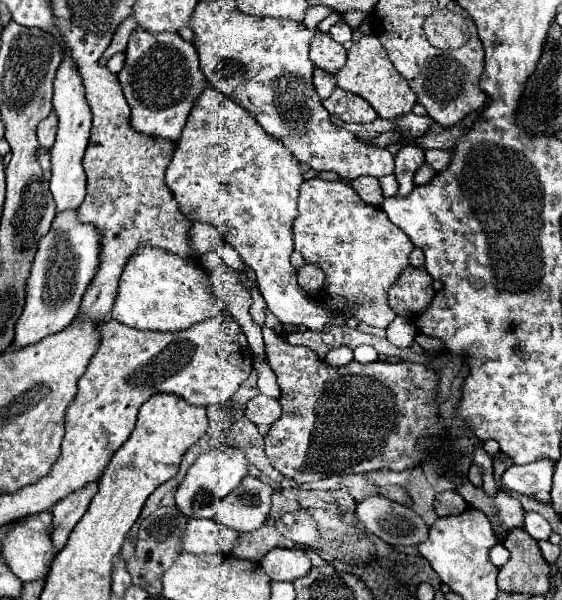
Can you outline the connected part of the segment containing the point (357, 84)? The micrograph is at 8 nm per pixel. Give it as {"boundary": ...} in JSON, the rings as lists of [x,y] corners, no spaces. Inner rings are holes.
{"boundary":[[[373,33],[361,35],[359,41],[353,41],[351,49],[347,51],[347,63],[345,67],[341,67],[341,71],[337,71],[335,79],[337,87],[363,97],[381,119],[395,119],[399,115],[411,113],[413,105],[417,103],[415,93],[411,91],[407,81],[397,73],[397,69],[385,53],[385,47]]]}

